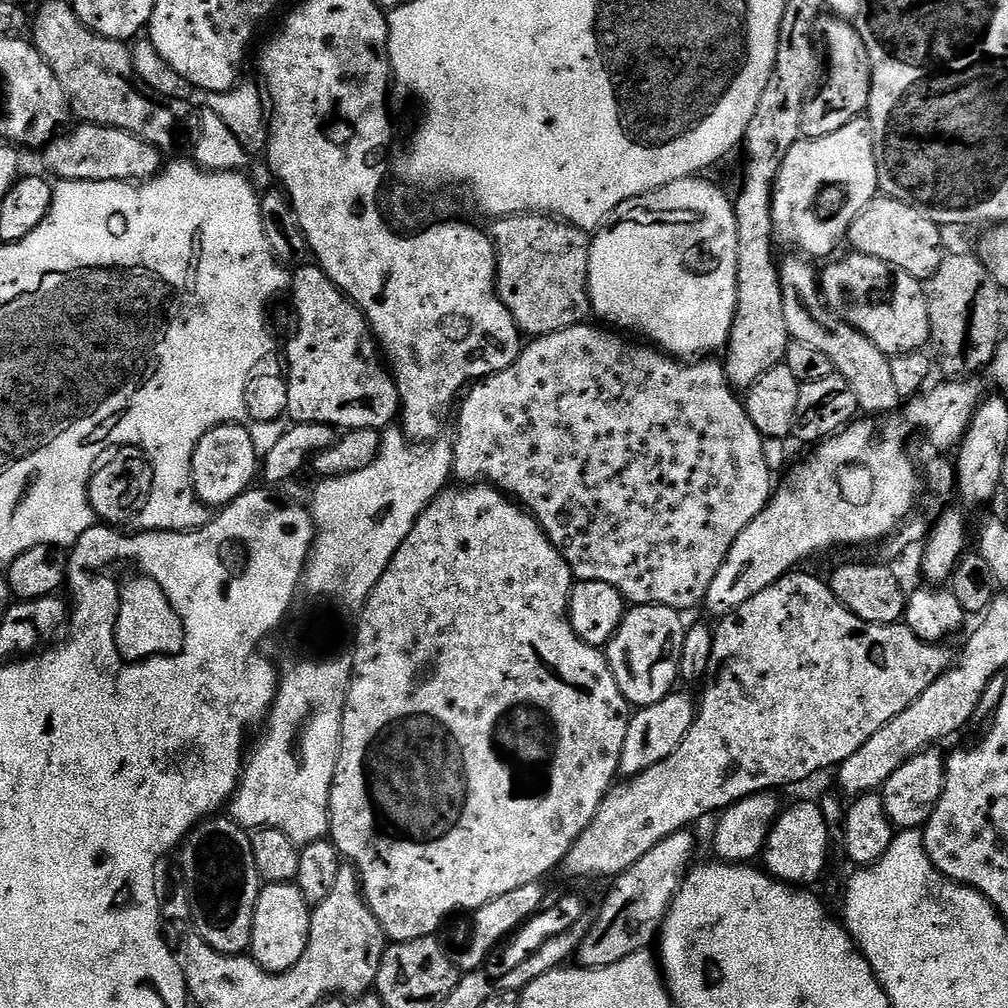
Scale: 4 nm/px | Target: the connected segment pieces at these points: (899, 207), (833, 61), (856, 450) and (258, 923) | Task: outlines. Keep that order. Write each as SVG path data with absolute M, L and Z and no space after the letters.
M880 194L860 211L854 222L850 222L846 244L852 247L849 249L853 253L878 258L896 271L926 282L944 261L946 249L943 234L941 225L930 222L922 210Z
M824 14L816 22L816 32L822 45L823 67L824 64L828 67L828 77L816 93L813 91L810 98L805 99L804 109L800 111L801 137L810 140L834 134L834 130L842 130L842 126L857 119L867 109L868 90L872 84L872 68L868 64L868 52L864 48L862 38L856 32L855 23L841 20L838 16Z
M952 378L948 384L940 384L929 387L918 396L913 396L899 410L889 412L887 414L868 414L863 418L857 418L852 421L846 428L841 428L834 436L829 436L827 440L817 443L814 450L792 473L788 476L788 481L784 485L777 487L773 491L772 499L768 501L765 508L758 514L758 518L754 518L754 522L750 522L750 526L746 526L746 530L742 530L742 534L738 534L738 542L734 542L734 546L730 546L730 554L726 554L726 562L722 562L722 570L718 570L718 574L714 574L714 582L710 582L710 590L706 601L706 608L713 612L716 618L727 616L732 609L742 606L742 602L746 602L750 598L754 598L754 594L762 594L762 590L766 590L766 586L770 586L774 582L778 582L778 578L782 578L787 572L793 571L803 560L808 560L811 556L816 556L819 552L824 552L827 548L840 548L843 544L872 544L875 540L883 541L885 538L891 537L893 533L899 529L900 525L905 523L913 515L912 507L916 504L916 499L920 496L920 488L922 492L922 472L914 461L908 457L908 436L912 436L915 432L921 432L930 443L933 449L948 450L944 448L955 449L963 440L964 435L968 433L968 427L972 425L973 418L976 417L976 409L982 403L982 397L985 395L984 388L979 384L976 378Z
M264 884L254 910L250 955L267 972L285 972L306 954L312 913L299 888L291 884Z

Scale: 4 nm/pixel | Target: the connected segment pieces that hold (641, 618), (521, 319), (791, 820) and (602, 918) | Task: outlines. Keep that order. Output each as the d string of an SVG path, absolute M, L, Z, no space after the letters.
M637 604L625 611L614 638L608 643L606 655L610 670L618 682L618 690L622 690L629 705L637 709L648 708L651 704L662 702L662 698L666 698L677 687L680 677L678 662L682 658L682 642L686 631L686 620L680 616L683 615L677 609L657 604Z
M543 214L502 216L493 224L496 225L490 229L490 237L495 248L496 293L521 333L528 338L549 336L551 332L585 323L592 310L588 298L589 233L583 228Z
M800 802L792 808L788 807L777 817L776 823L773 824L771 831L768 834L768 842L765 844L765 849L762 853L762 861L764 860L765 869L769 875L776 877L777 880L782 880L793 886L810 886L824 872L828 862L828 854L832 847L832 841L829 838L829 830L826 826L825 815L822 814L819 803Z
M685 830L670 834L670 838L658 842L650 854L642 854L630 870L615 877L613 884L616 885L605 896L588 936L577 950L576 958L581 967L605 968L632 953L645 951L648 944L655 941L672 900L680 891L680 882L694 864L692 855L696 852L696 840L690 833Z

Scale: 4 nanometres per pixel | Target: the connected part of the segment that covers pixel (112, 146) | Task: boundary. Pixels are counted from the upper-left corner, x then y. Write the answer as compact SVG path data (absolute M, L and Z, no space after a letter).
M80 122L75 126L77 128L72 128L69 132L61 131L42 152L45 166L56 175L57 181L143 182L152 179L161 171L162 153L154 146L142 142L142 138L117 128L107 128L97 124Z

